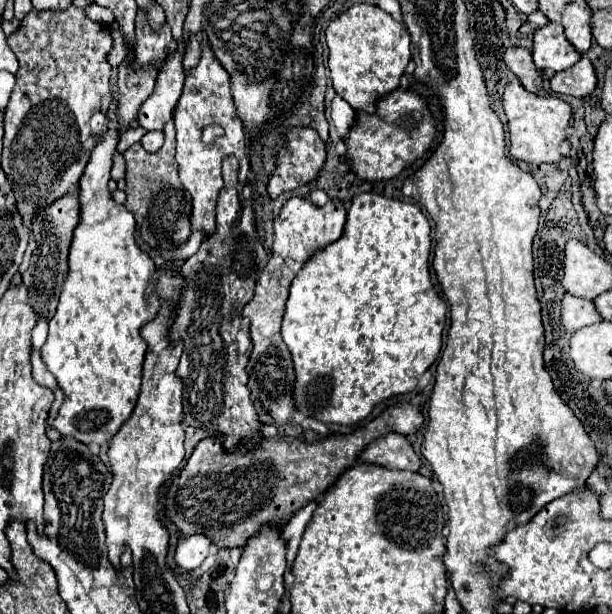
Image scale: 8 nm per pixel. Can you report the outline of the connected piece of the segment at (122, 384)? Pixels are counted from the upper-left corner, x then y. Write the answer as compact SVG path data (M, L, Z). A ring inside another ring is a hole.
M108 129L100 135L100 141L96 143L96 147L92 149L92 155L90 155L90 161L80 177L80 195L82 195L82 221L78 223L76 231L74 231L74 241L72 241L72 247L70 247L70 257L68 257L68 277L64 281L64 287L62 287L62 293L60 293L60 301L58 301L58 307L56 307L56 313L54 317L50 319L50 329L48 329L48 339L46 343L42 345L42 359L44 363L48 365L48 371L54 373L60 389L64 391L66 399L58 411L58 417L52 421L54 429L60 433L60 435L70 435L74 439L80 439L82 443L90 445L90 443L108 443L120 429L120 425L130 417L134 405L136 405L136 399L138 399L138 393L140 393L140 381L142 381L142 363L144 363L144 355L146 355L146 341L142 339L140 335L140 327L144 323L148 323L150 319L154 319L160 303L158 303L158 297L154 295L152 299L146 297L146 287L156 271L156 265L152 263L152 259L142 253L134 241L134 227L136 227L136 221L134 221L134 215L124 207L124 205L118 205L110 199L110 191L108 191L108 181L110 181L110 167L112 167L112 155L116 151L116 143L120 139L120 131L118 129Z

